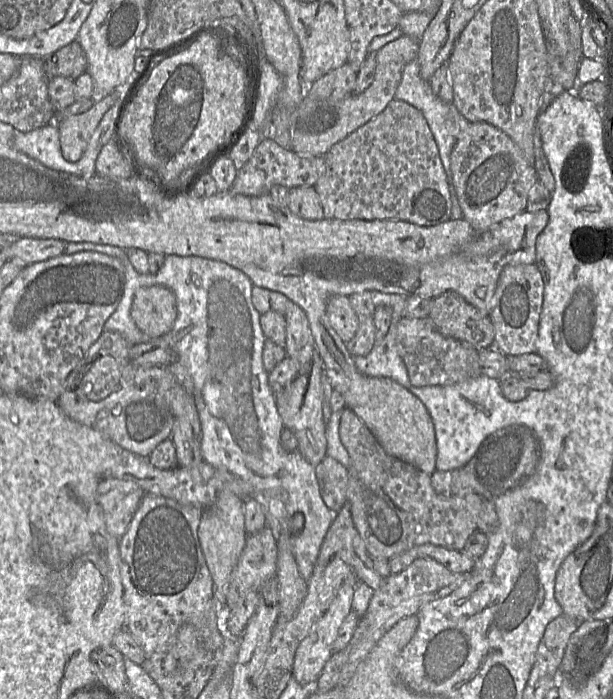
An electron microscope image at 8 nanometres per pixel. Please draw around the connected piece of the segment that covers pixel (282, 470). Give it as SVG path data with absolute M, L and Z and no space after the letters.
M125 249L125 250L127 259L132 264L132 266L134 266L135 270L139 273L146 274L147 280L153 280L143 282L147 284L143 286L145 287L154 285L165 286L172 290L176 297L177 316L175 319L176 323L174 324L171 331L171 333L173 333L171 341L175 344L176 352L179 353L178 364L183 365L188 370L193 380L194 384L193 396L201 425L200 446L203 459L210 465L228 471L232 475L238 477L239 479L241 479L242 481L246 482L251 486L252 493L250 496L251 498L256 499L262 505L266 517L266 526L268 526L273 531L277 541L287 529L289 519L295 513L299 512L303 514L304 527L300 532L296 532L291 536L290 545L293 555L296 559L298 570L303 579L305 581L308 581L312 575L326 533L331 526L331 522L333 521L334 514L322 499L314 466L312 466L312 464L308 462L298 450L290 452L286 451L283 449L280 443L280 434L281 431L283 430L284 425L277 410L274 394L268 384L268 372L265 370L263 364L262 355L266 337L260 324L261 313L255 308L255 306L252 303L252 288L254 286L253 282L244 272L225 262L212 260L209 258L203 258L199 256L165 255L164 263L160 270L157 273L152 274L150 273L148 255L145 251L140 249Z

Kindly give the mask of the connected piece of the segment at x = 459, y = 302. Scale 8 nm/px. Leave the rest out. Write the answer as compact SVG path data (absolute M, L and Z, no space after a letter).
M444 292L433 298L428 318L444 336L469 343L477 350L492 348L494 328L489 316L456 292Z

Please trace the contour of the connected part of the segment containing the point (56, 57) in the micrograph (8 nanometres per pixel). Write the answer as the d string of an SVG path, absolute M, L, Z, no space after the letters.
M77 40L60 48L45 59L48 79L62 76L74 81L87 71L87 57Z

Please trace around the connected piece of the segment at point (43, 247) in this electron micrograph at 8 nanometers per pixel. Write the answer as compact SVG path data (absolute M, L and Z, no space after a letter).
M18 238L7 244L7 260L19 260L27 266L64 255L66 244L58 239Z

